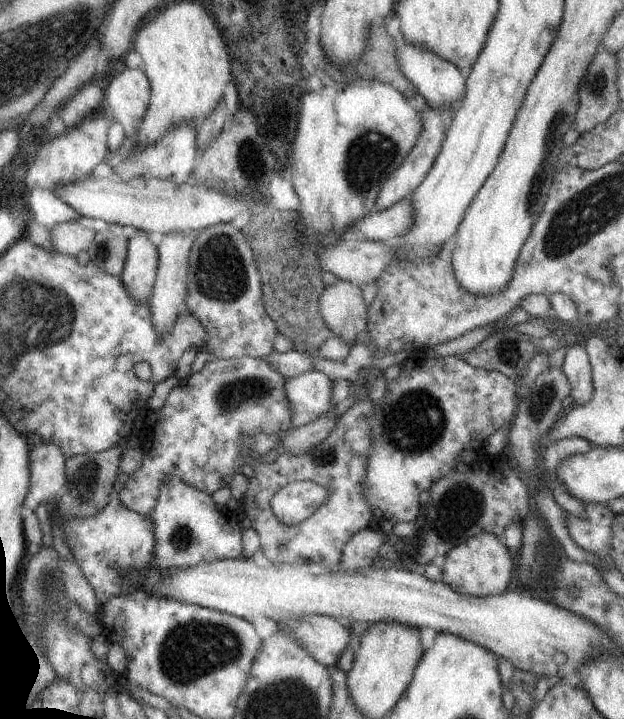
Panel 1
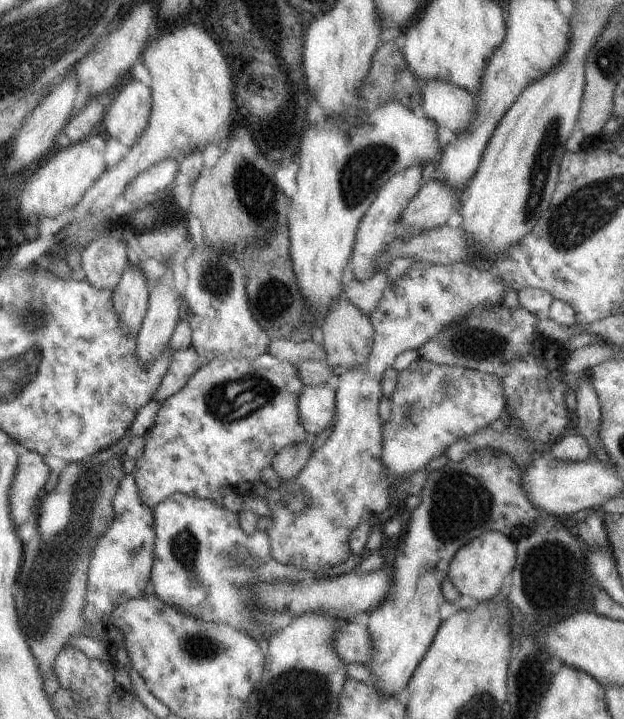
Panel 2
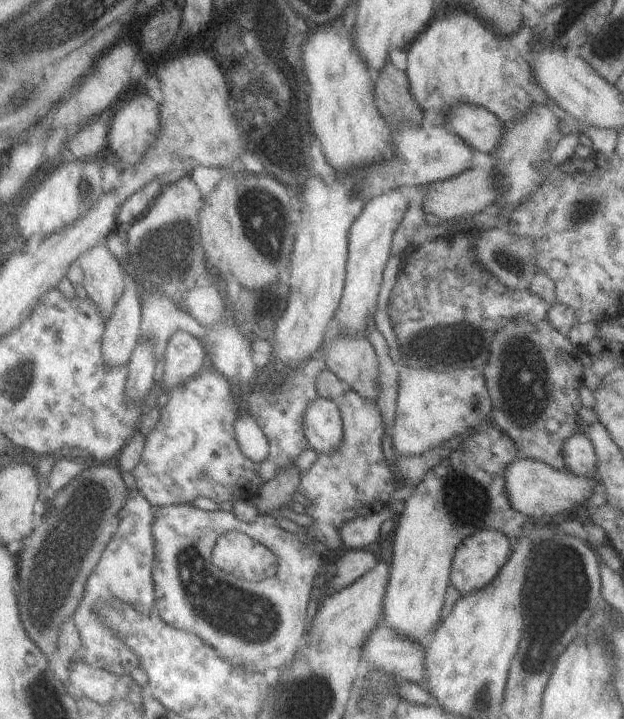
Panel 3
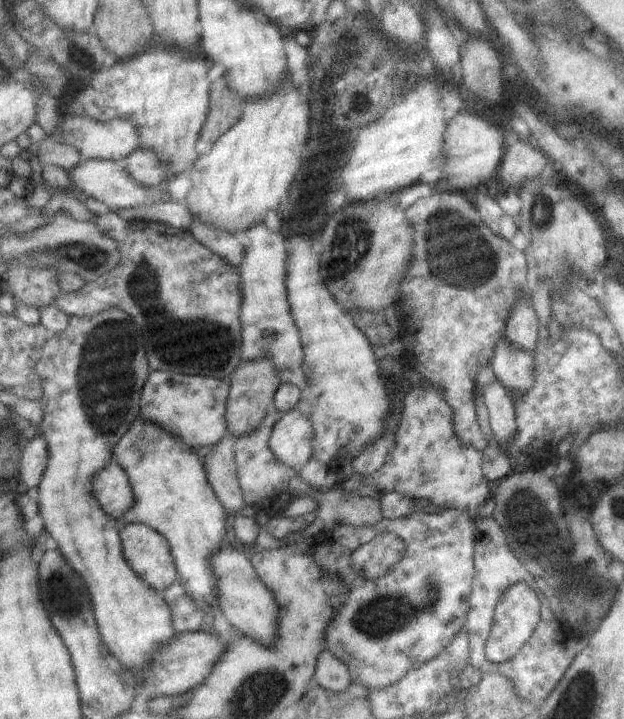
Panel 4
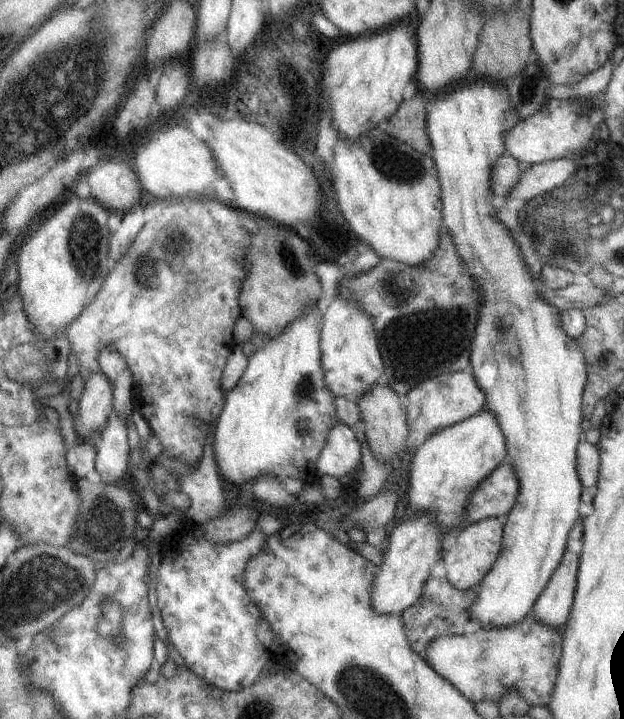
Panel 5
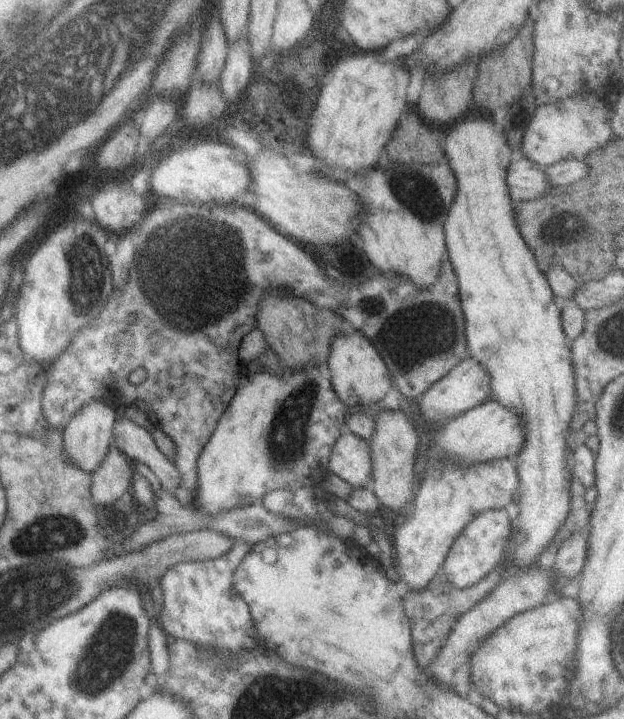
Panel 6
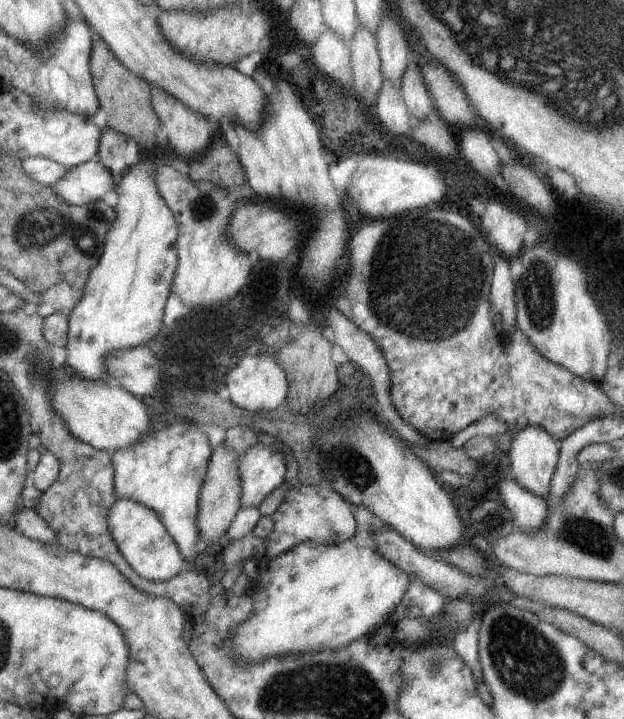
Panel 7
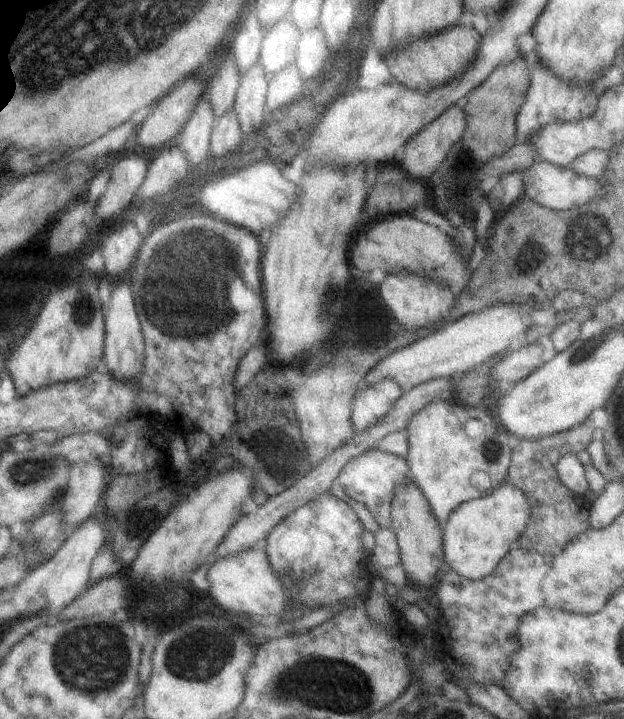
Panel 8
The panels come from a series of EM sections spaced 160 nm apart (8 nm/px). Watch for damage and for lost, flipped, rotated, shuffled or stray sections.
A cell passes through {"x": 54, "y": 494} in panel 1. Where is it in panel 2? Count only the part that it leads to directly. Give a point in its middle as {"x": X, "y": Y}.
{"x": 31, "y": 473}

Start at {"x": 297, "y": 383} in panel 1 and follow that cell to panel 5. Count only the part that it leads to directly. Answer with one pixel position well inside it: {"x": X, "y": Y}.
{"x": 339, "y": 457}

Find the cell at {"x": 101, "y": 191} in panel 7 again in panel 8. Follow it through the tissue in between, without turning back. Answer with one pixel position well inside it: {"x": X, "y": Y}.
{"x": 558, "y": 188}

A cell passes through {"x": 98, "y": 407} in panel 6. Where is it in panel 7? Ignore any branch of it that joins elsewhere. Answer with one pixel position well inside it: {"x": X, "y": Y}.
{"x": 535, "y": 455}

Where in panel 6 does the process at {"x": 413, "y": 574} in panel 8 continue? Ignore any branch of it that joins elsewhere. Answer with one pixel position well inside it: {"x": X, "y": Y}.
{"x": 393, "y": 447}

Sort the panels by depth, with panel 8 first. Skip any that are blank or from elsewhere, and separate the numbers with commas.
8, 7, 6, 5, 4, 3, 2, 1

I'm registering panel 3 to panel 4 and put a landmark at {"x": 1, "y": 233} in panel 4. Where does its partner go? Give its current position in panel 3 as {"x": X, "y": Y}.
{"x": 622, "y": 233}

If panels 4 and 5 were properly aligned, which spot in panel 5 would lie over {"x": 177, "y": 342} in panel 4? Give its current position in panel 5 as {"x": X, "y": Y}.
{"x": 446, "y": 342}

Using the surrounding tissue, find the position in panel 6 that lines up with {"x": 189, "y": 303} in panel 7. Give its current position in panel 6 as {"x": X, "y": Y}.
{"x": 434, "y": 303}

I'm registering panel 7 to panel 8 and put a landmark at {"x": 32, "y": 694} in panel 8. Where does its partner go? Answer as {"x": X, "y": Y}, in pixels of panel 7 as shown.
{"x": 591, "y": 694}

